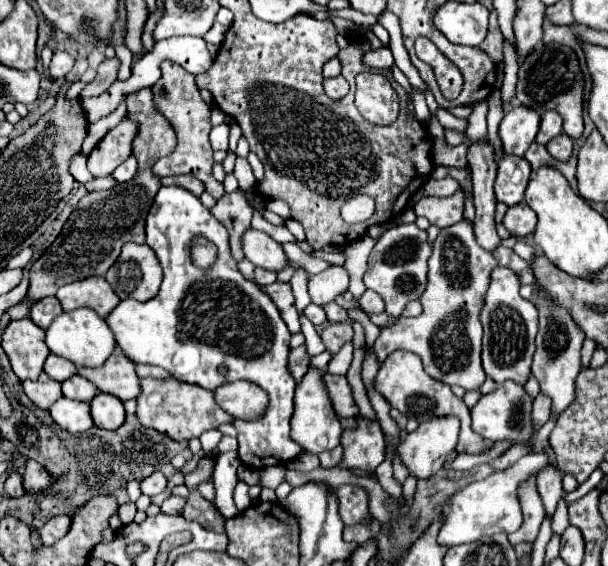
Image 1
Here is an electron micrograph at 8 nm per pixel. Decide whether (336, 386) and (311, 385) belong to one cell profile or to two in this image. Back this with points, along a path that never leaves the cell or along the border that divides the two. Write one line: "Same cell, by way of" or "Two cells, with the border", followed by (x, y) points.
Two cells, with the border (325, 371), (322, 376), (323, 384), (325, 384), (325, 389), (327, 390), (327, 395), (331, 400), (331, 405), (333, 406), (335, 413), (340, 418)

